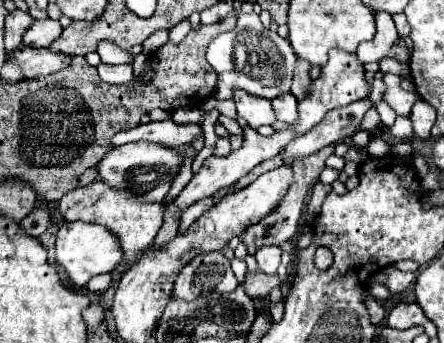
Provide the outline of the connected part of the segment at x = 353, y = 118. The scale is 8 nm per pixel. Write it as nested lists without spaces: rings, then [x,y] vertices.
[[[363,98],[363,100],[357,100],[349,106],[331,110],[321,120],[321,124],[317,124],[307,134],[301,134],[293,142],[289,142],[279,152],[279,156],[283,158],[283,162],[293,162],[297,158],[311,156],[311,154],[319,152],[321,148],[325,148],[329,144],[337,144],[339,140],[345,140],[347,136],[353,136],[359,128],[359,122],[361,122],[363,114],[369,108],[371,108],[371,100]]]

